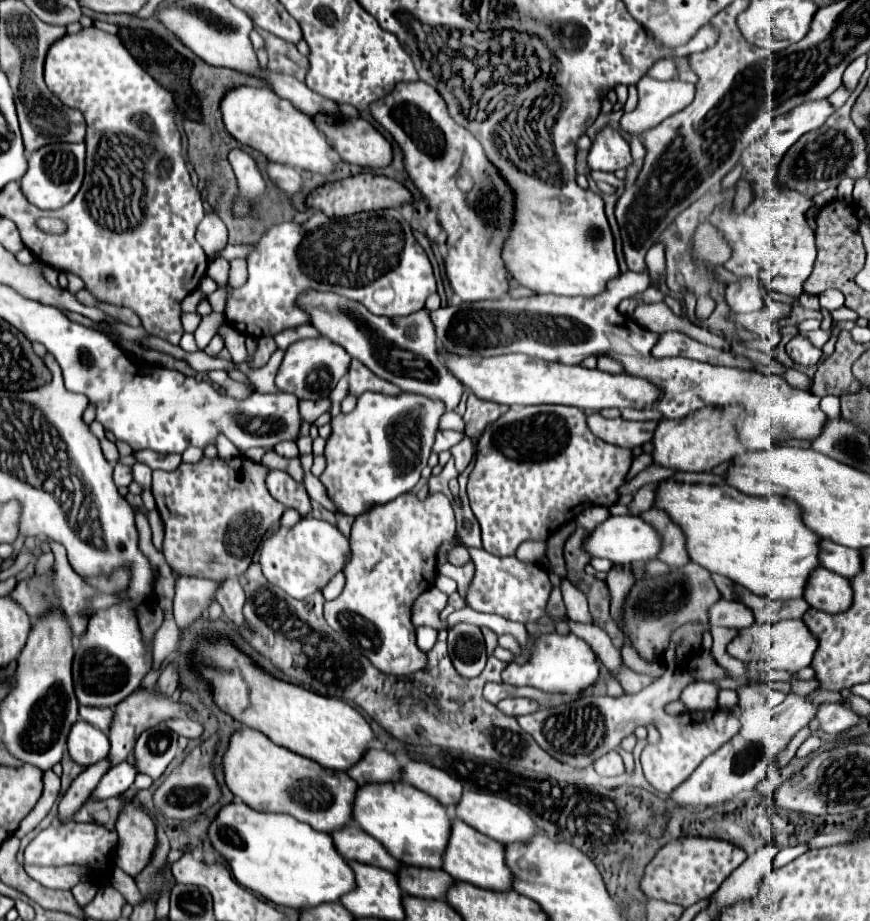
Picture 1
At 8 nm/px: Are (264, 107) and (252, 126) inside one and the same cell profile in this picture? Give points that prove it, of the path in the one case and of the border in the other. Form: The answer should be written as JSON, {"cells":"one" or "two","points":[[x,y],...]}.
{"cells":"one","points":[[261,119]]}

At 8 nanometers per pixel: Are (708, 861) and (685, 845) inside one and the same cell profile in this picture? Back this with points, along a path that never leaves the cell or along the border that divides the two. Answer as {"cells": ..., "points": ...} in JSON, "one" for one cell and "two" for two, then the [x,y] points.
{"cells":"one","points":[[706,856]]}

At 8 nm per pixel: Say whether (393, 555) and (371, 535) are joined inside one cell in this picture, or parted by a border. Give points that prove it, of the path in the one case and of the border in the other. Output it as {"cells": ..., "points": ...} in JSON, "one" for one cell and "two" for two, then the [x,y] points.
{"cells":"one","points":[[393,553]]}

